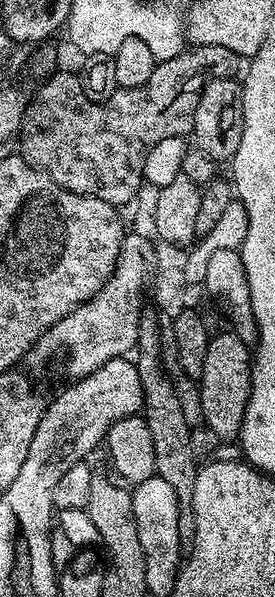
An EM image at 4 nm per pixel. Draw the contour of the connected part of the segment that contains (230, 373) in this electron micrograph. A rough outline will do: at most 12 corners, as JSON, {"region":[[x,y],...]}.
{"region":[[211,338],[198,379],[204,425],[239,438],[252,394],[250,346]]}

